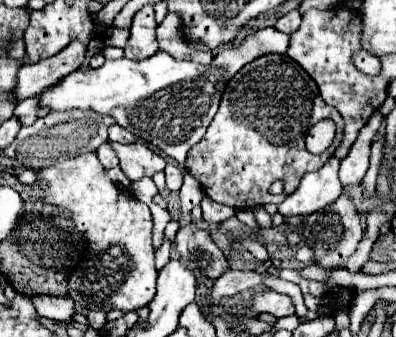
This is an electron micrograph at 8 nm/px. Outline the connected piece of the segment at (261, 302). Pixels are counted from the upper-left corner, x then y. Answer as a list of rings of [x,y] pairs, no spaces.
[[[261,289],[261,291],[255,291],[251,297],[251,313],[255,317],[269,313],[269,315],[281,319],[287,315],[293,315],[293,303],[287,295],[281,295],[271,289]]]

